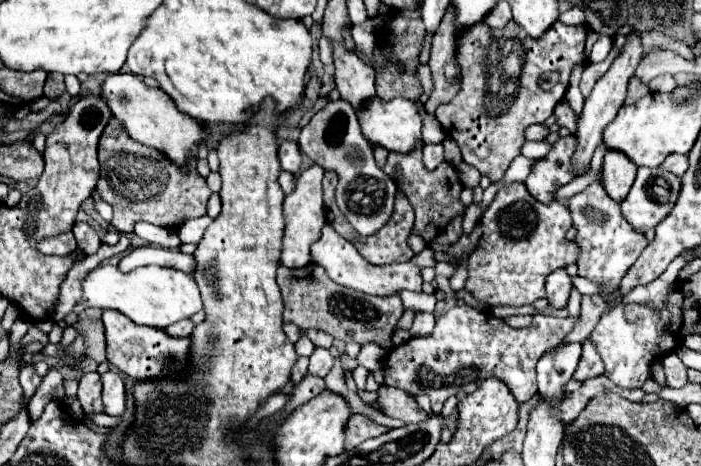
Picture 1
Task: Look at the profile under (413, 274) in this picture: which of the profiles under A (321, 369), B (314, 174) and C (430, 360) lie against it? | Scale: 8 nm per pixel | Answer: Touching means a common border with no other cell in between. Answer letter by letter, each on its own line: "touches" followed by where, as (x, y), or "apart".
A: apart
B: touches (315, 239)
C: apart

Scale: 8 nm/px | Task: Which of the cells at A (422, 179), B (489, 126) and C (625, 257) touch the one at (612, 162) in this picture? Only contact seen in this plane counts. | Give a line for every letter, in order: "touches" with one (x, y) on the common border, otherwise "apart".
A: apart
B: apart
C: touches (608, 194)

